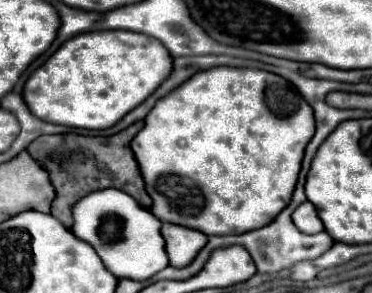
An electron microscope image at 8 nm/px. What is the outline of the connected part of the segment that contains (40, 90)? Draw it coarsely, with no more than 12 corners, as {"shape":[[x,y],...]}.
{"shape":[[131,30],[69,38],[23,86],[39,120],[105,130],[171,72]]}

